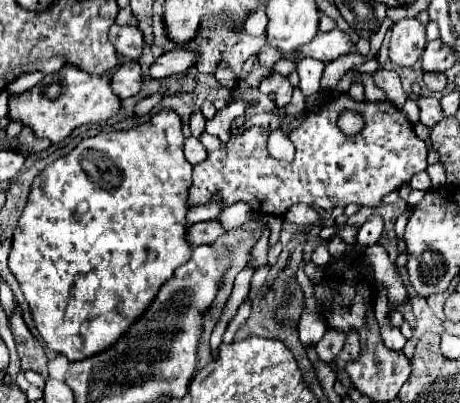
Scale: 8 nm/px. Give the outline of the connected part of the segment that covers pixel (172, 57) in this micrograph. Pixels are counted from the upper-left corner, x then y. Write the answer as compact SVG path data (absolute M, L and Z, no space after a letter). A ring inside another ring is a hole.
M170 50L154 60L154 64L150 66L150 76L152 78L166 78L172 74L180 74L180 72L186 72L194 62L196 62L194 52Z

